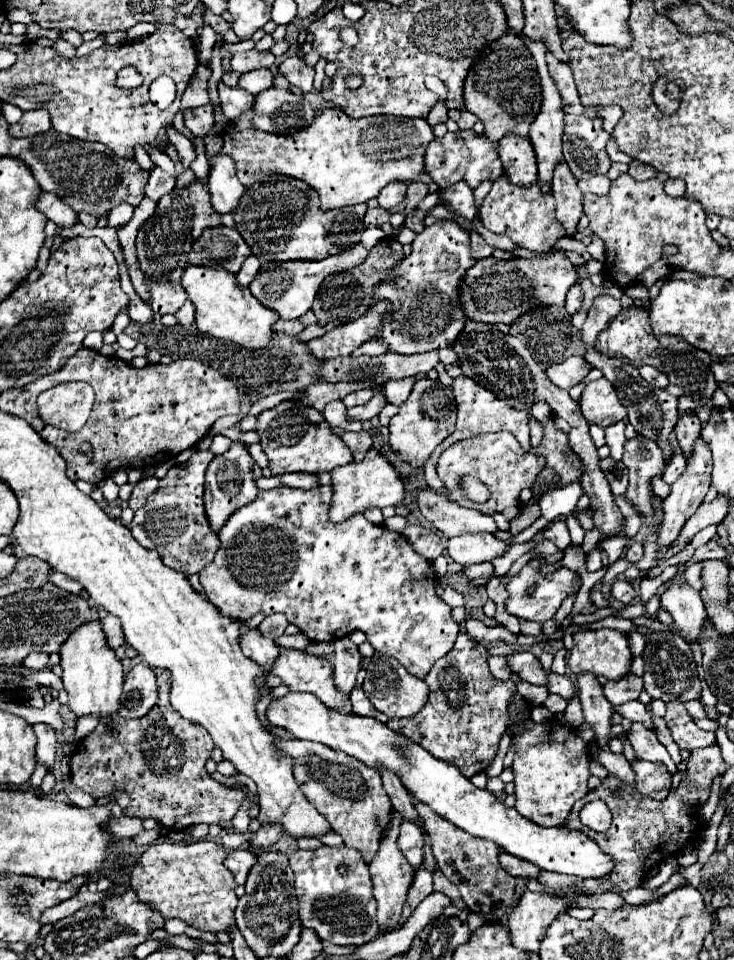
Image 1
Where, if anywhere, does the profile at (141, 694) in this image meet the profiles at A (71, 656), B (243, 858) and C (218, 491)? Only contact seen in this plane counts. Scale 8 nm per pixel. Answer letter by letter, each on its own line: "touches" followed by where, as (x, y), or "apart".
A: touches (121, 694)
B: apart
C: apart

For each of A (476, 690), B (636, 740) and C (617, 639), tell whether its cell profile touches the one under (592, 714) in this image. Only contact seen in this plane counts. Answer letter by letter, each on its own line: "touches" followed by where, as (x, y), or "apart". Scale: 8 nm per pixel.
A: apart
B: apart
C: touches (587, 672)

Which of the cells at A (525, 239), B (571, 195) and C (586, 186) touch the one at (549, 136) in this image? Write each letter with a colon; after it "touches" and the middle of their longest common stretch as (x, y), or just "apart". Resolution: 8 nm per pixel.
A: touches (541, 186)
B: touches (552, 173)
C: apart

